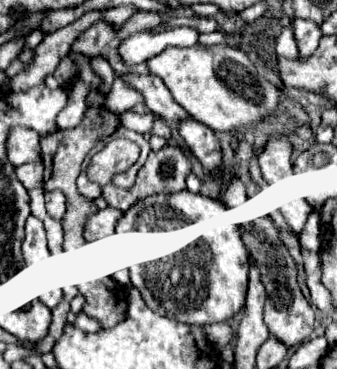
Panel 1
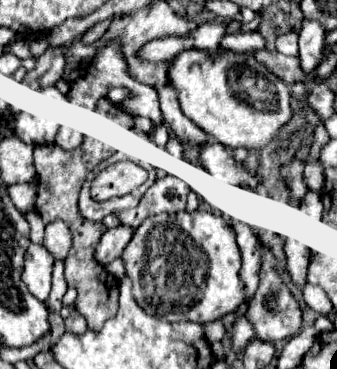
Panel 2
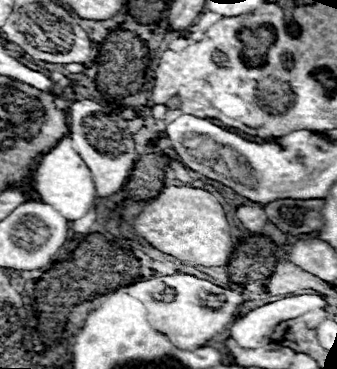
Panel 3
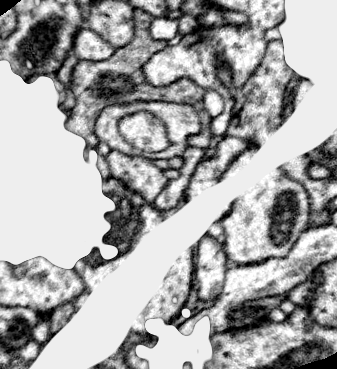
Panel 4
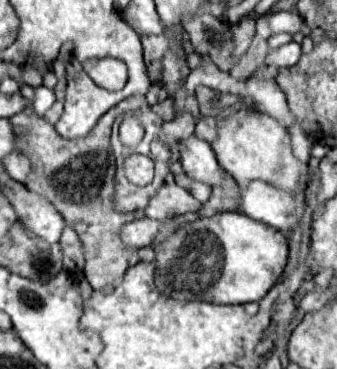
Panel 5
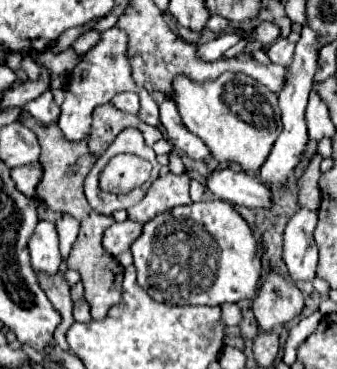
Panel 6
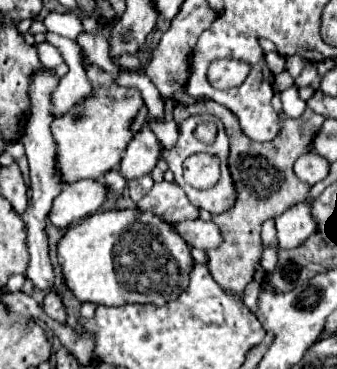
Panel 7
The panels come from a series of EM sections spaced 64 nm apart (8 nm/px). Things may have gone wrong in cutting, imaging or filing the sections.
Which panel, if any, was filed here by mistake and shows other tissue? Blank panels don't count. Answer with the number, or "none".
3

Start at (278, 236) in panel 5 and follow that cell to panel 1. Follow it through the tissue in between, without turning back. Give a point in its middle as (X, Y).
(194, 263)

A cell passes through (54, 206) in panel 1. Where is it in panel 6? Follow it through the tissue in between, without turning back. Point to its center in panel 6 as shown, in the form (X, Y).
(68, 230)

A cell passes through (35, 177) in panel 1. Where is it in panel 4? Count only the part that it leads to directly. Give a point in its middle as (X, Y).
(90, 47)

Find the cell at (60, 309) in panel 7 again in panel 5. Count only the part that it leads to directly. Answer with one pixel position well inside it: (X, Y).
(286, 313)

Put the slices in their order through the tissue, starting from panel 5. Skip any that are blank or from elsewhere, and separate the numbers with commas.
5, 7, 4, 6, 2, 1

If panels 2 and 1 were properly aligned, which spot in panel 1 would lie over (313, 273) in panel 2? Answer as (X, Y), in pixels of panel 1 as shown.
(324, 278)

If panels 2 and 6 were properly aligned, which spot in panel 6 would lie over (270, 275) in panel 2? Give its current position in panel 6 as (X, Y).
(276, 262)

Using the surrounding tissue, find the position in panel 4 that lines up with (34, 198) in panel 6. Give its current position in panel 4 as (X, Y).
(72, 65)

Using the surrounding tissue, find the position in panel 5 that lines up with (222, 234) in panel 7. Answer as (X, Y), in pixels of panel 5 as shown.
(114, 234)

